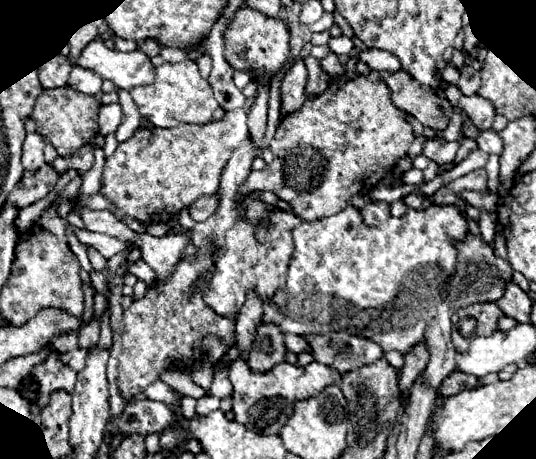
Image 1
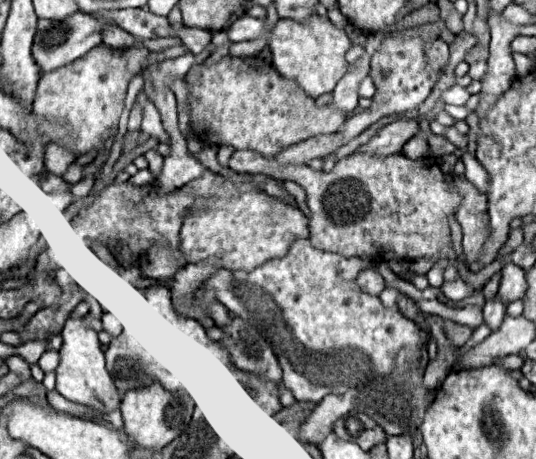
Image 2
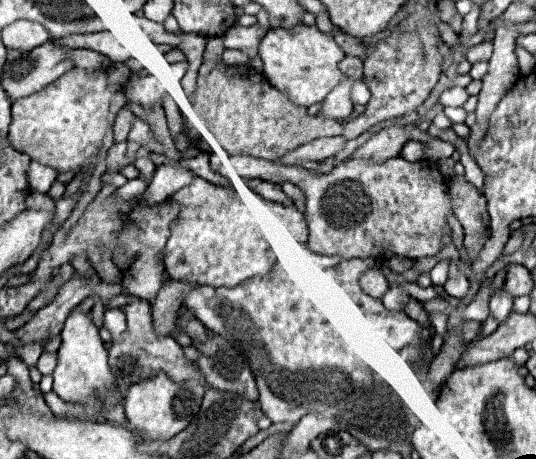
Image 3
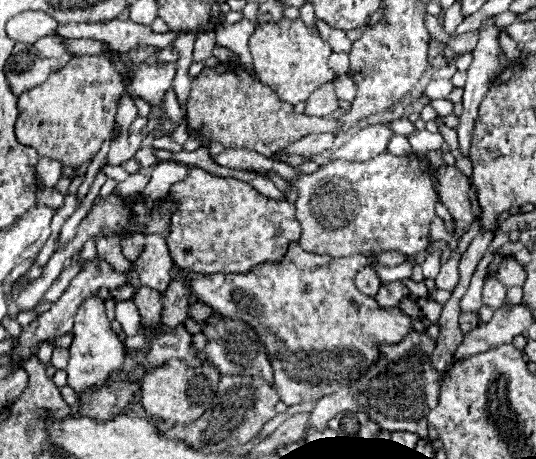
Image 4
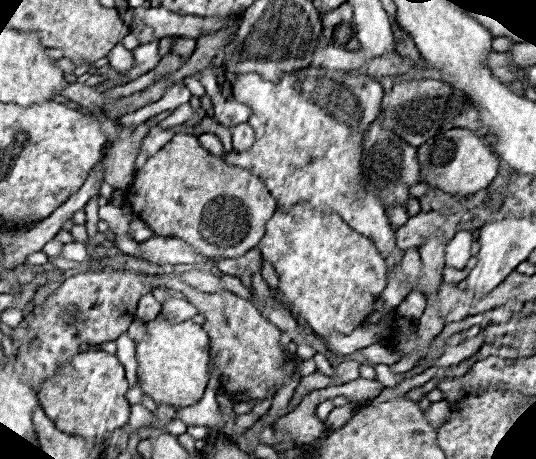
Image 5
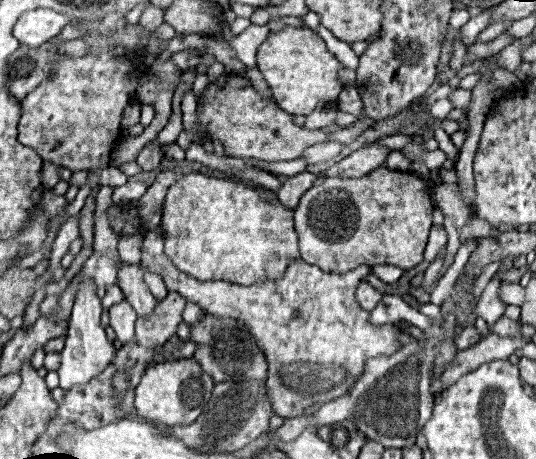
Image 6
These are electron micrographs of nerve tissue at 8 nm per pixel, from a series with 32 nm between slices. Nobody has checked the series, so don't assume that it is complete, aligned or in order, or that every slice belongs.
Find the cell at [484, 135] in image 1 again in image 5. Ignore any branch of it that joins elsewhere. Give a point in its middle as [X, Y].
[146, 56]

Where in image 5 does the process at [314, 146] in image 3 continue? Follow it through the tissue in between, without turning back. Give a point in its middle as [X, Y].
[203, 280]

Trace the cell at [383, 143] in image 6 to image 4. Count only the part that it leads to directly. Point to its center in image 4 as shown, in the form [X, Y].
[402, 127]

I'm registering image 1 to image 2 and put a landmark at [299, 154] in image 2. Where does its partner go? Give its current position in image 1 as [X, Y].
[238, 168]

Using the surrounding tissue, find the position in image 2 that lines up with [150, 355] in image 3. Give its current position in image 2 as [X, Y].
[145, 361]

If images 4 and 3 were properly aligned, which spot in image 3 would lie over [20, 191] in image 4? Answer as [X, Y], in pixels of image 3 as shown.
[12, 197]

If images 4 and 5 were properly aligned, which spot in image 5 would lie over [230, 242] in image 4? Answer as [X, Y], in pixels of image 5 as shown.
[332, 251]

